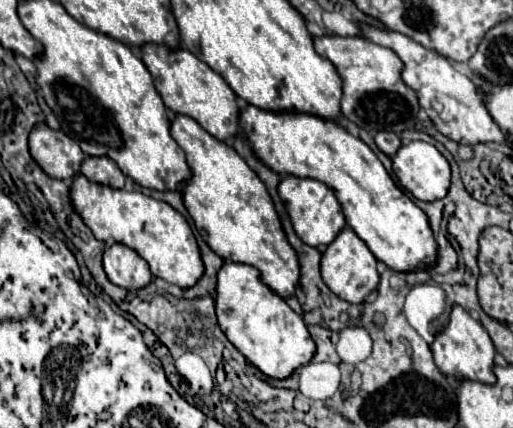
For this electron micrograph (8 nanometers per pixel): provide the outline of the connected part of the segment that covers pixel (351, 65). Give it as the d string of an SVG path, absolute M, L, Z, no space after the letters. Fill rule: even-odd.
M325 35L315 37L315 51L329 59L337 73L343 79L343 99L341 111L347 121L357 123L367 131L397 131L413 129L419 119L419 99L411 87L407 87L401 79L403 63L401 59L387 47L375 45L365 37L339 37Z

